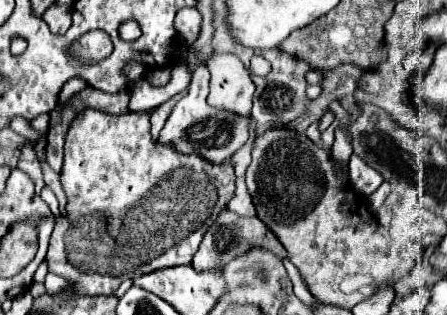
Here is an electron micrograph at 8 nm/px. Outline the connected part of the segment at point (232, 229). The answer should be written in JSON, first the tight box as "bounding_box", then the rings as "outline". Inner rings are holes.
{"bounding_box":[193,208,287,271],"outline":[[[225,208],[217,217],[217,221],[209,227],[209,233],[205,233],[205,241],[201,241],[201,249],[193,257],[193,269],[195,271],[223,269],[231,259],[235,259],[237,255],[241,255],[253,247],[263,247],[263,249],[269,247],[267,251],[275,253],[279,259],[285,259],[285,255],[287,255],[285,247],[279,245],[277,237],[273,237],[273,233],[269,233],[269,229],[259,219],[243,219]],[[257,241],[261,241],[261,243],[257,243]]]}

